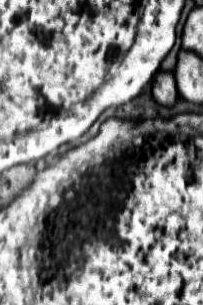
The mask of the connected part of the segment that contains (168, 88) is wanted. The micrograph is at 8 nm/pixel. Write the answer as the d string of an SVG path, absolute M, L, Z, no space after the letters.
M159 71L153 79L153 97L163 107L173 107L179 99L179 91L175 87L173 75L165 75L165 71Z

